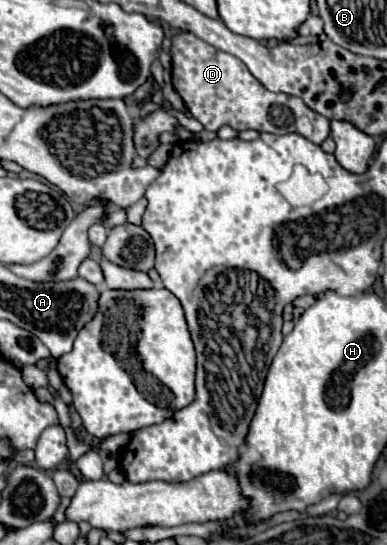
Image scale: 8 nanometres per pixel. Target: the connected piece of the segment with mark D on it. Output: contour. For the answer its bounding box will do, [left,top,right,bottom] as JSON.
[170,32,330,144]

